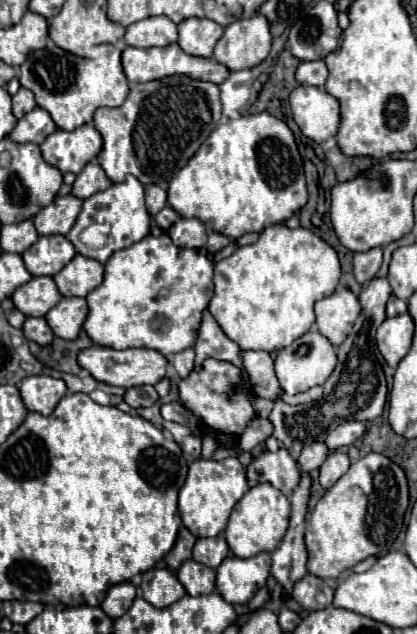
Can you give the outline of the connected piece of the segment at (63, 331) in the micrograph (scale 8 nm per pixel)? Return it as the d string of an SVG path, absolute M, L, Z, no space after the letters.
M61 298L61 302L53 306L45 318L55 336L71 340L77 338L85 316L87 316L85 298Z

